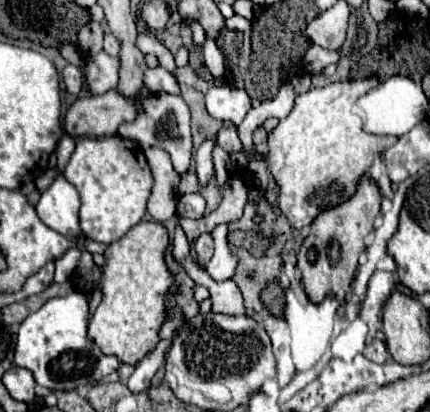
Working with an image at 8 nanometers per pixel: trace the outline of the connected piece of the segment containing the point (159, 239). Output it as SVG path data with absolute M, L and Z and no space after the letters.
M139 222L123 238L111 242L101 278L103 300L91 316L89 336L105 354L117 356L125 364L137 364L159 340L159 324L163 324L163 308L167 296L177 292L177 280L169 270L163 252L169 246L169 232L159 222Z

